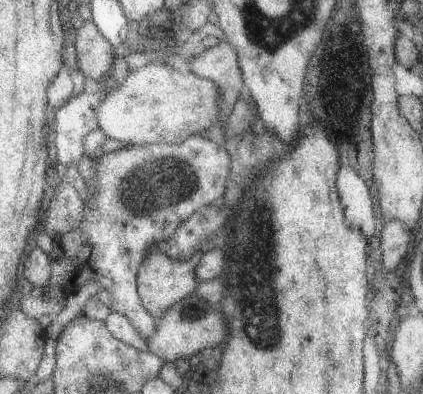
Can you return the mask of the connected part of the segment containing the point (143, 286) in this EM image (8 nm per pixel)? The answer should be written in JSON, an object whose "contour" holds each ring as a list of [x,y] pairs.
{"contour":[[[151,250],[149,254],[145,254],[145,258],[139,262],[139,268],[137,268],[137,296],[141,306],[151,314],[153,320],[157,320],[171,304],[179,302],[189,294],[195,294],[193,290],[197,288],[199,282],[193,274],[193,268],[197,266],[201,256],[203,252],[197,252],[197,250],[189,258],[169,258],[159,250]]]}

